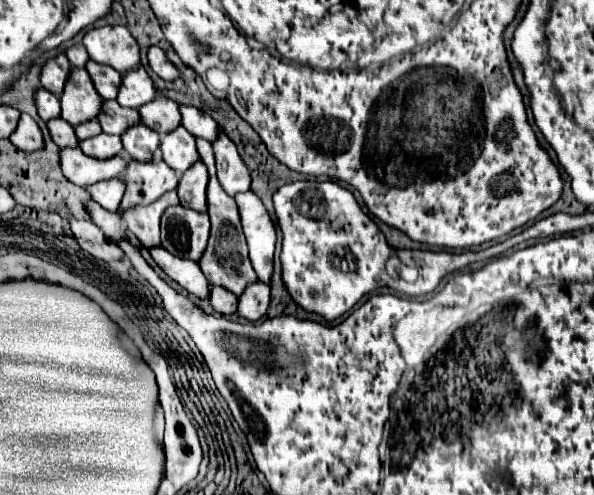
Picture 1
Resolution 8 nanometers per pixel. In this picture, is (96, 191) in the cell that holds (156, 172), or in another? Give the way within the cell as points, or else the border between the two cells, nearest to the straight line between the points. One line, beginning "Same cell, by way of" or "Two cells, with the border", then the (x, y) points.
Two cells, with the border (116, 212), (116, 208), (119, 208), (120, 200), (123, 199), (123, 195), (126, 191), (125, 182), (121, 177)

